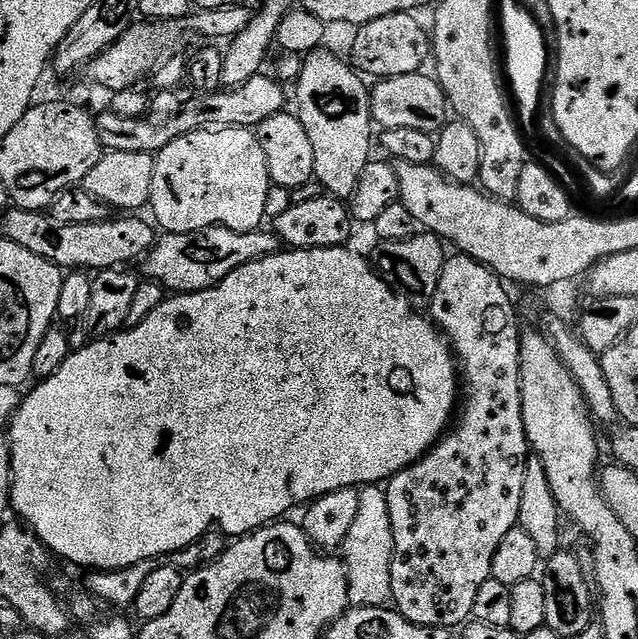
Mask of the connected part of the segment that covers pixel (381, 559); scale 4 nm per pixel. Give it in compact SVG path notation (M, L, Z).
M376 486L359 489L358 514L351 523L342 547L344 569L348 572L348 603L352 606L379 608L392 598L392 531L390 510L384 492Z

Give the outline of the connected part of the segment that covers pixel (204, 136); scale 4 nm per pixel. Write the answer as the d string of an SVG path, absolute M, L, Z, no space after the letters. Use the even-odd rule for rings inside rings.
M235 126L201 127L194 132L188 132L185 136L175 136L169 144L155 153L156 165L154 166L154 182L152 183L152 199L150 201L150 212L156 215L155 223L165 233L170 232L202 232L205 228L229 228L235 232L254 232L261 227L264 220L264 211L268 208L268 167L266 166L266 154L262 154L262 146L258 142L255 131L251 128L237 128Z

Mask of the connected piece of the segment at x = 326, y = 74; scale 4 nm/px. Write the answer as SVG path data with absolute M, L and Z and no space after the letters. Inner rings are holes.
M324 51L309 52L303 57L300 75L294 81L295 111L314 145L315 179L328 194L350 198L362 178L362 170L374 156L372 97L365 77L347 59L339 60L334 53Z

